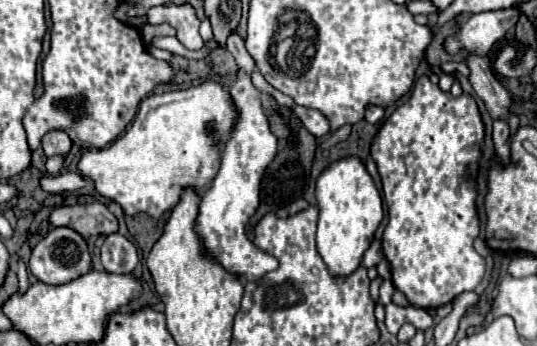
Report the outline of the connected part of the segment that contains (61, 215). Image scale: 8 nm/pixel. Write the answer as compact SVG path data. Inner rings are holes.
M93 202L87 206L61 206L55 208L51 218L51 226L67 226L77 230L83 238L95 234L113 234L117 232L117 218L107 210L105 204Z

